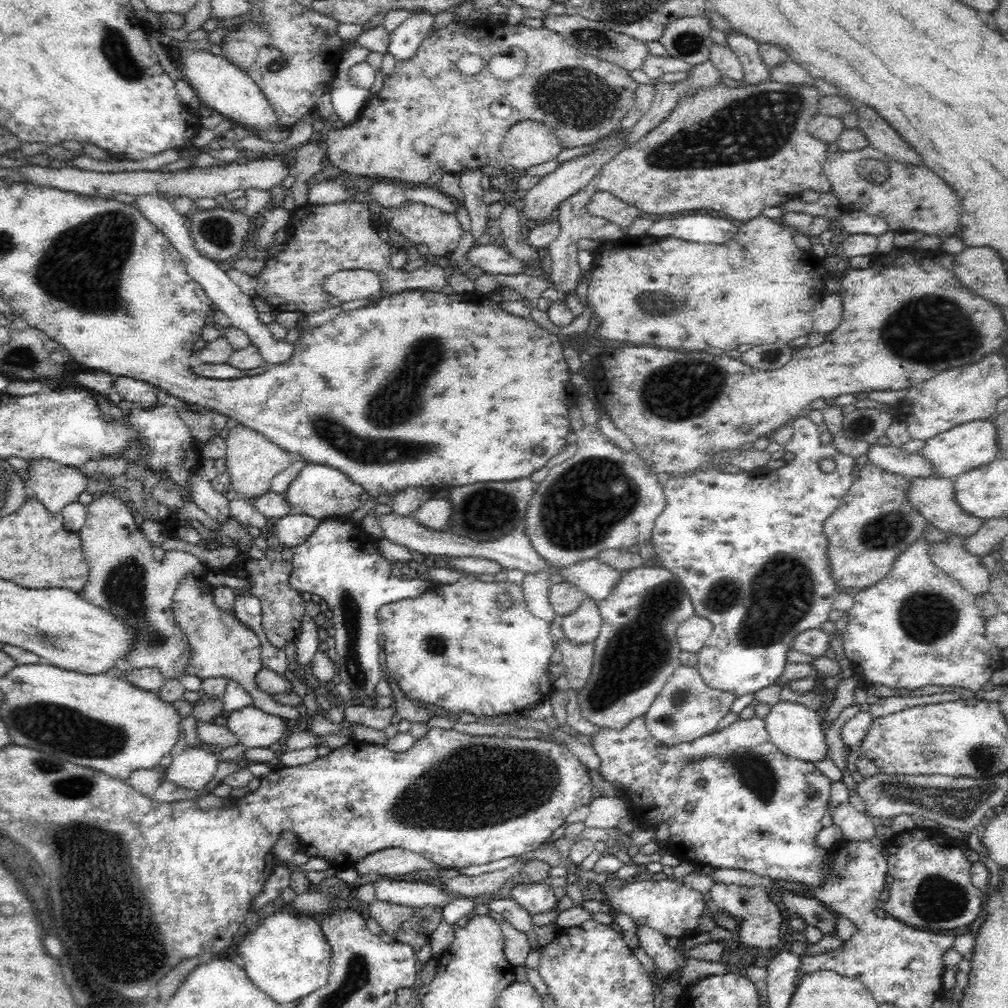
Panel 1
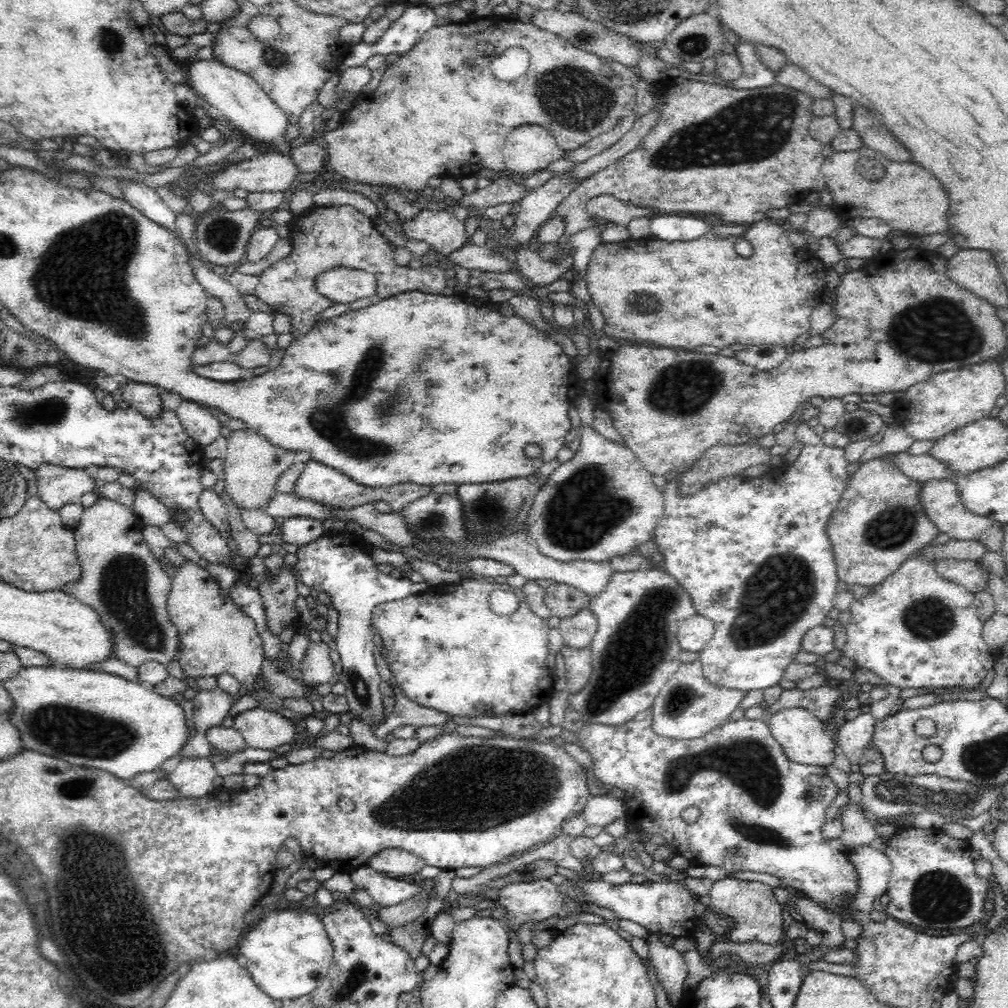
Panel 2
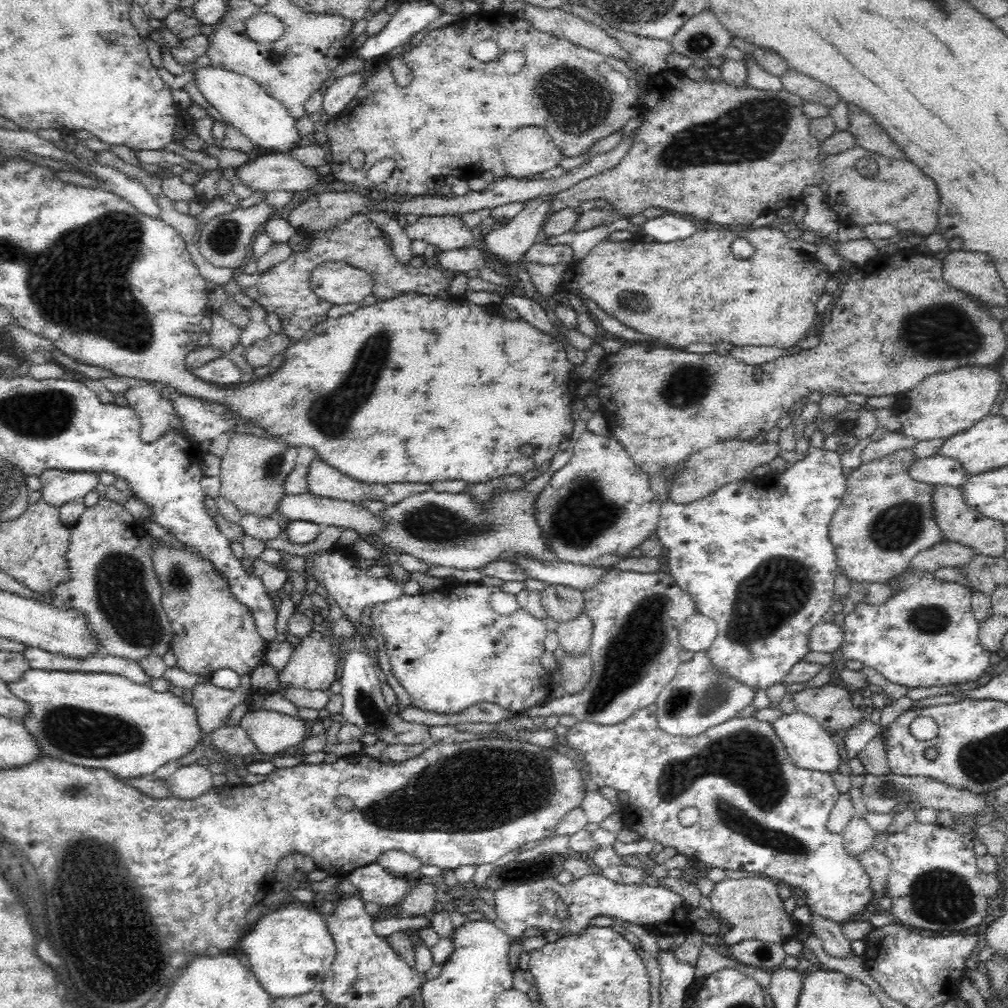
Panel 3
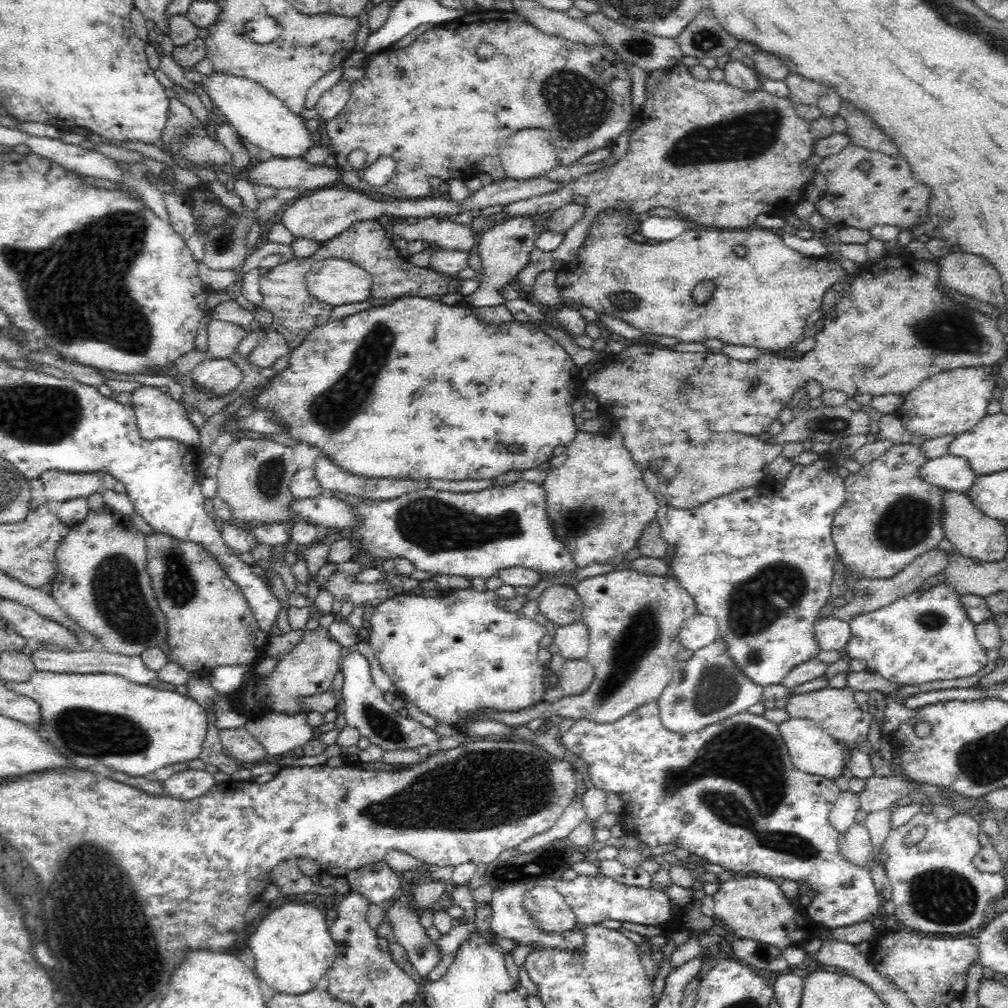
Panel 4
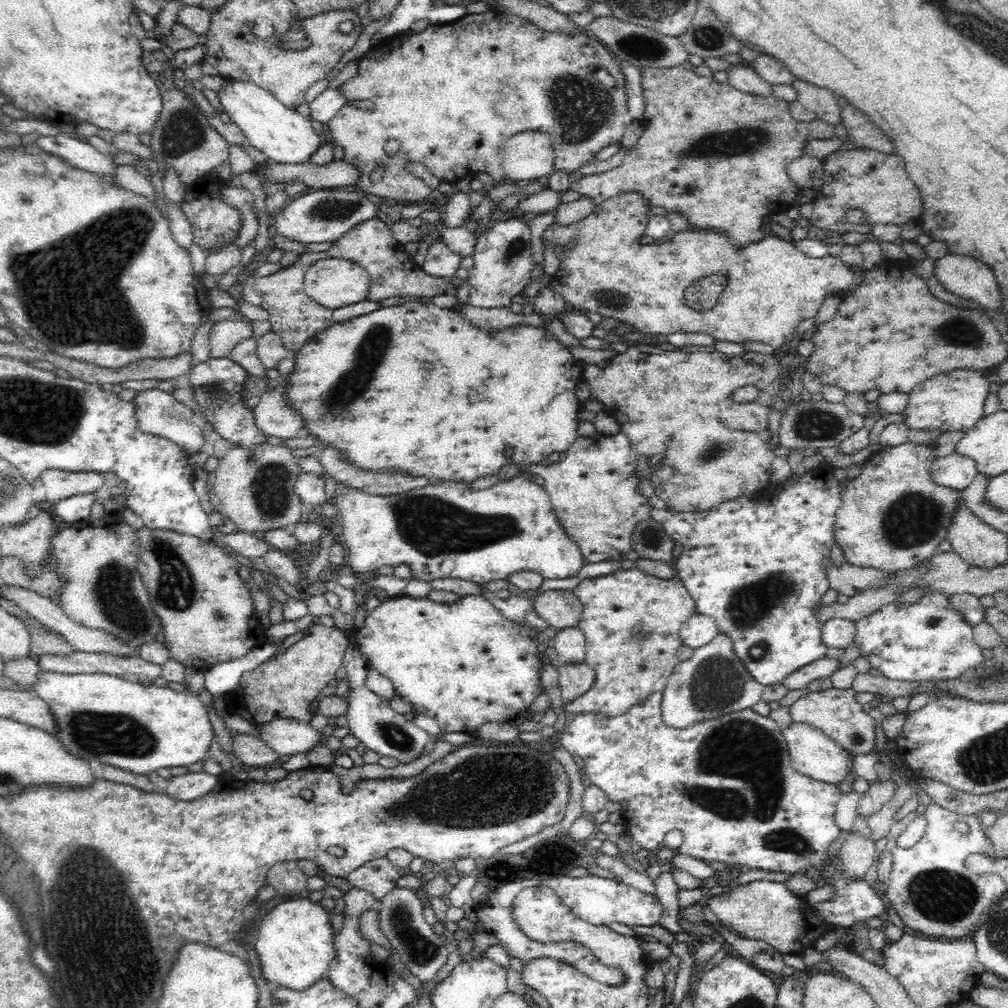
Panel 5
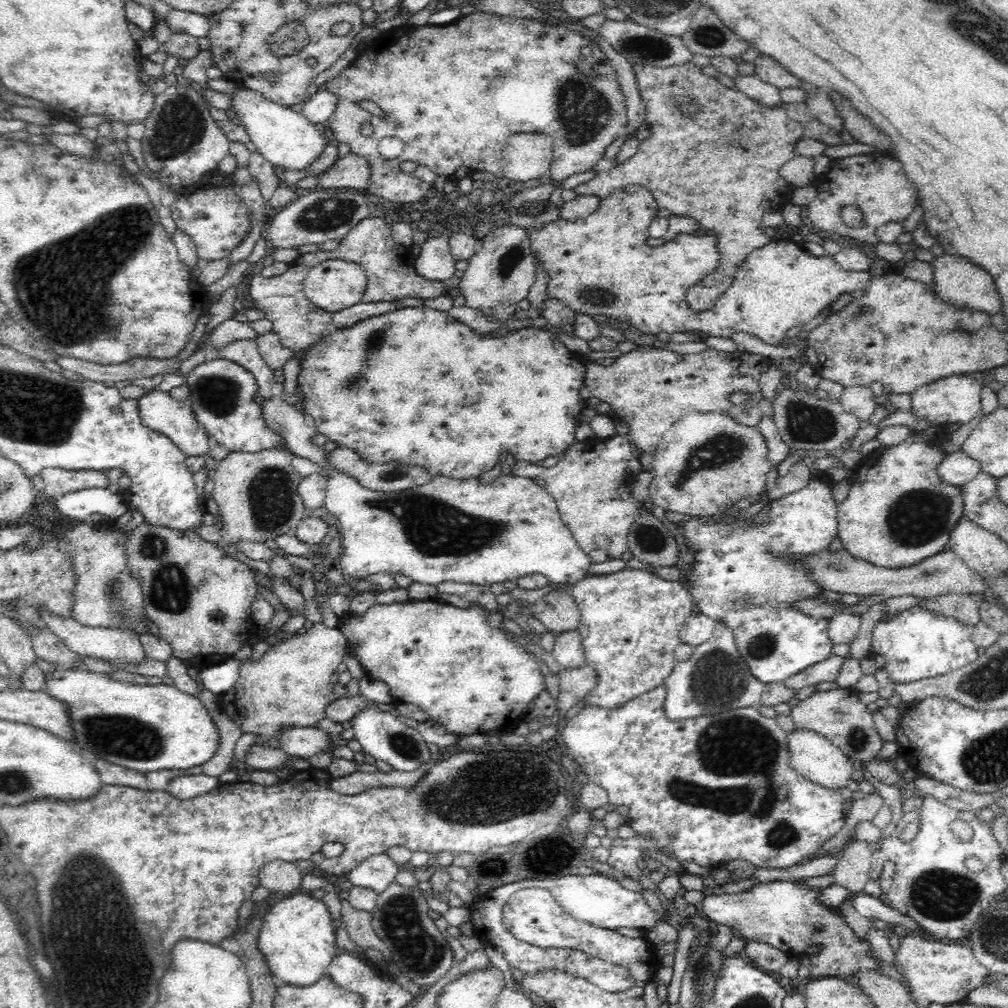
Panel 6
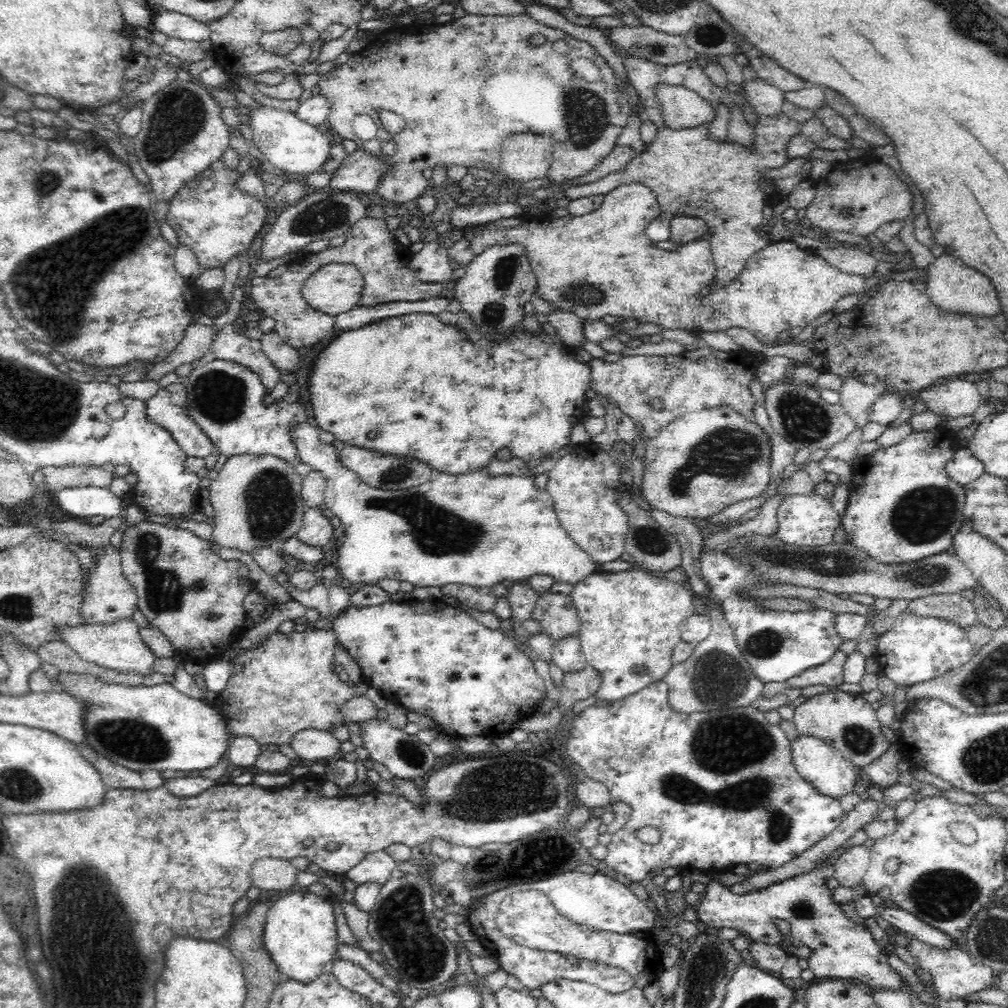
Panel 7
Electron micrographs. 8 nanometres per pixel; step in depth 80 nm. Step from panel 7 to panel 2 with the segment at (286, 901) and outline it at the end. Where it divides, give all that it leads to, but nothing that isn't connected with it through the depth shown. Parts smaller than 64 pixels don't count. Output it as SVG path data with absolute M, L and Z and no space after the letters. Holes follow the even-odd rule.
M272 912L253 925L234 951L246 958L254 984L276 1002L310 995L326 978L333 961L333 948L322 921L308 912Z

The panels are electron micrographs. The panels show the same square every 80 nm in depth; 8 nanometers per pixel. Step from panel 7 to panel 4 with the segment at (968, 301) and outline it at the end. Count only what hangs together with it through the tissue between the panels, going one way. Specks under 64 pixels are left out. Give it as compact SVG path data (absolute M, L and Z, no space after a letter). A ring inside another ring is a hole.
M954 250L941 257L937 264L940 281L952 291L992 306L1002 306L1006 302L998 272L982 256Z

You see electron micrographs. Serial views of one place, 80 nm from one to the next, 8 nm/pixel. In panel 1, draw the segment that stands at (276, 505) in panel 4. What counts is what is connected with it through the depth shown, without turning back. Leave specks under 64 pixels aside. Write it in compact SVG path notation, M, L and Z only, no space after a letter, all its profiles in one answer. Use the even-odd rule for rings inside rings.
M238 424L233 430L226 432L224 439L226 474L230 475L231 486L238 496L246 498L248 501L250 496L258 496L258 494L268 491L274 476L293 463L290 458L291 453L268 440L260 432L255 432L242 424Z

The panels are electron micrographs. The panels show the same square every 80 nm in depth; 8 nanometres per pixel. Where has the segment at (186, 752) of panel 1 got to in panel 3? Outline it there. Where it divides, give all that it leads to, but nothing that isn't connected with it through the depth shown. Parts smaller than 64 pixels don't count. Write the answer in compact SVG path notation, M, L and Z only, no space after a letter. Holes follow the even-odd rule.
M198 763L179 767L166 781L176 799L194 799L213 788L212 771Z

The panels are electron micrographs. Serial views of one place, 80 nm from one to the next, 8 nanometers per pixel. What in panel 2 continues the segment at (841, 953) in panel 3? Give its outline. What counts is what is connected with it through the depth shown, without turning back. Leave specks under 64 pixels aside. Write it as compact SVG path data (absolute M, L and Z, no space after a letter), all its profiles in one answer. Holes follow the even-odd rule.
M797 898L795 902L787 905L793 905L796 913L802 915L802 920L807 928L814 928L822 934L821 940L834 950L842 948L844 944L844 935L842 935L842 915L834 914L822 908L822 905L816 904L808 898Z

